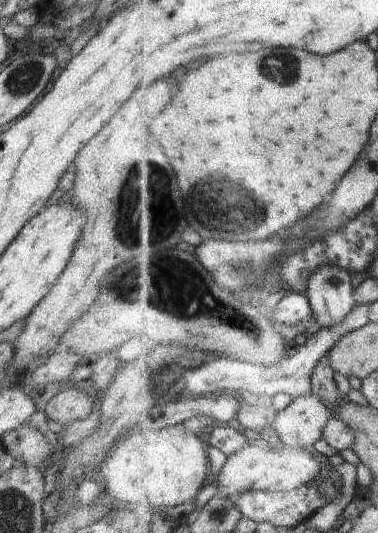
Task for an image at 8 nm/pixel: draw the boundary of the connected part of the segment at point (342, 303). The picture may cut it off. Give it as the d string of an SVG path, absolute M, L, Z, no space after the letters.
M332 265L321 267L311 276L309 291L306 294L312 301L315 320L321 323L323 328L335 327L337 323L343 323L349 317L349 313L353 313L353 309L357 307L354 297L355 289L351 288L351 285L353 285L351 278L350 271Z

